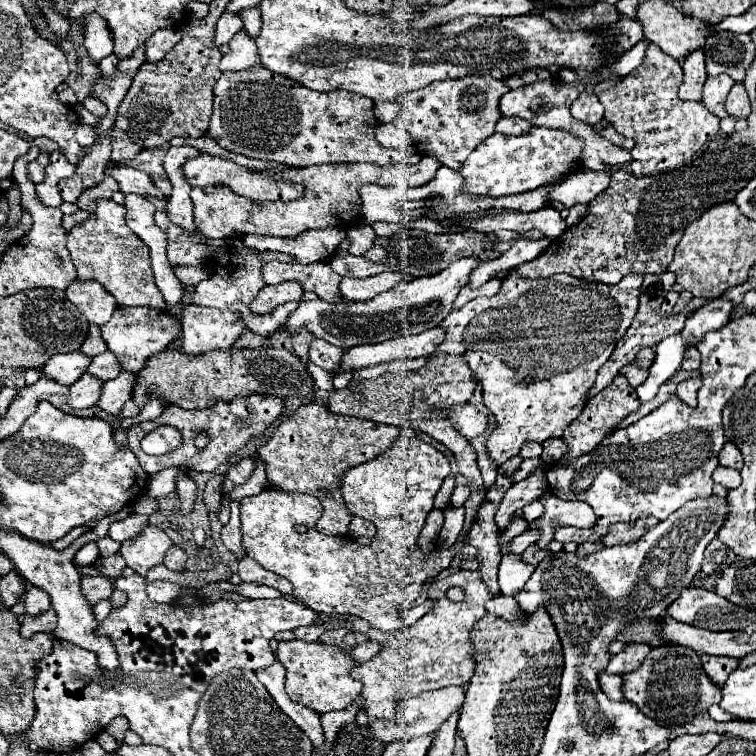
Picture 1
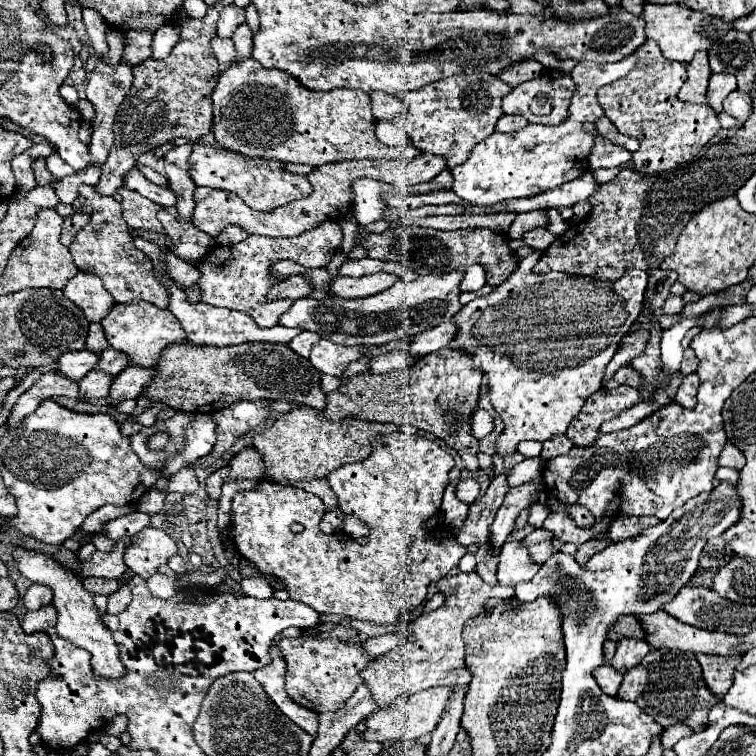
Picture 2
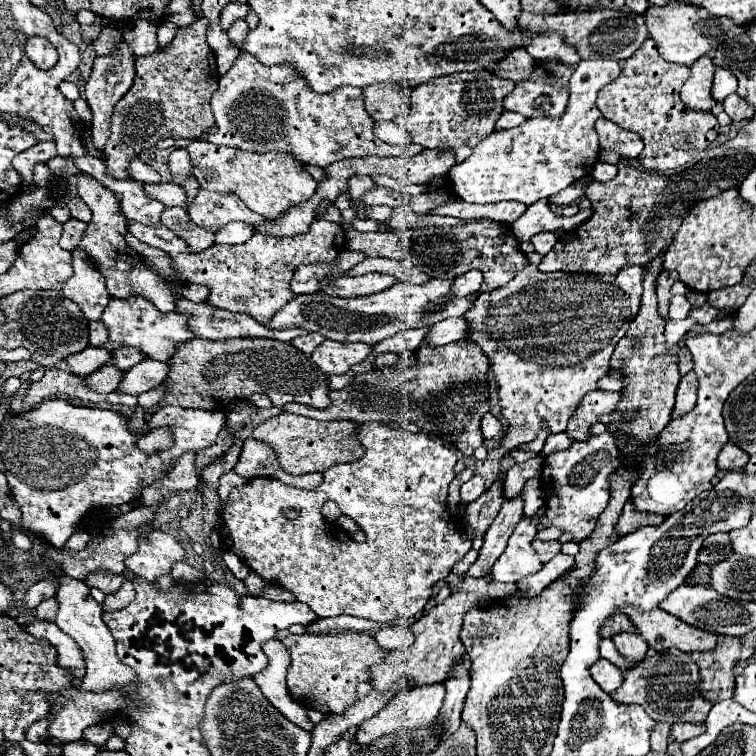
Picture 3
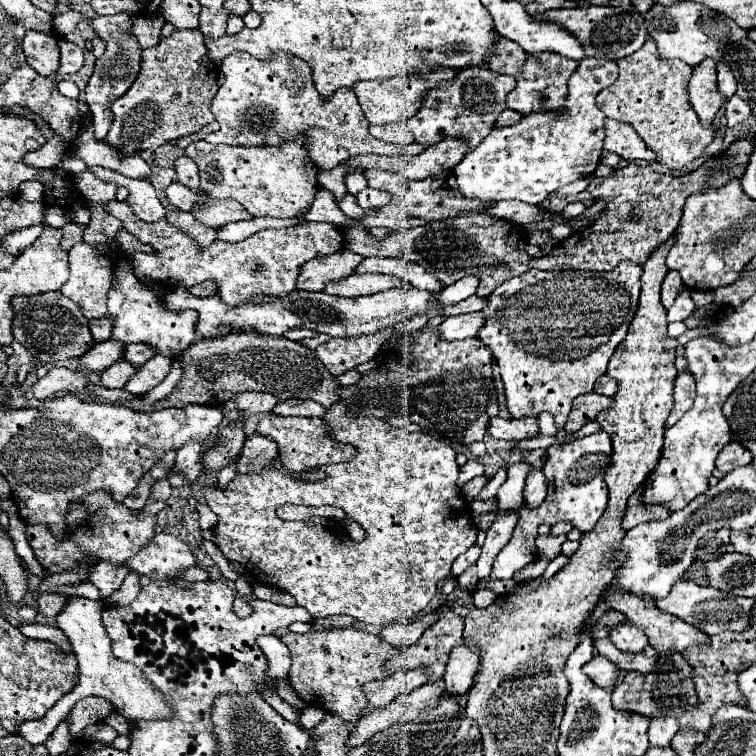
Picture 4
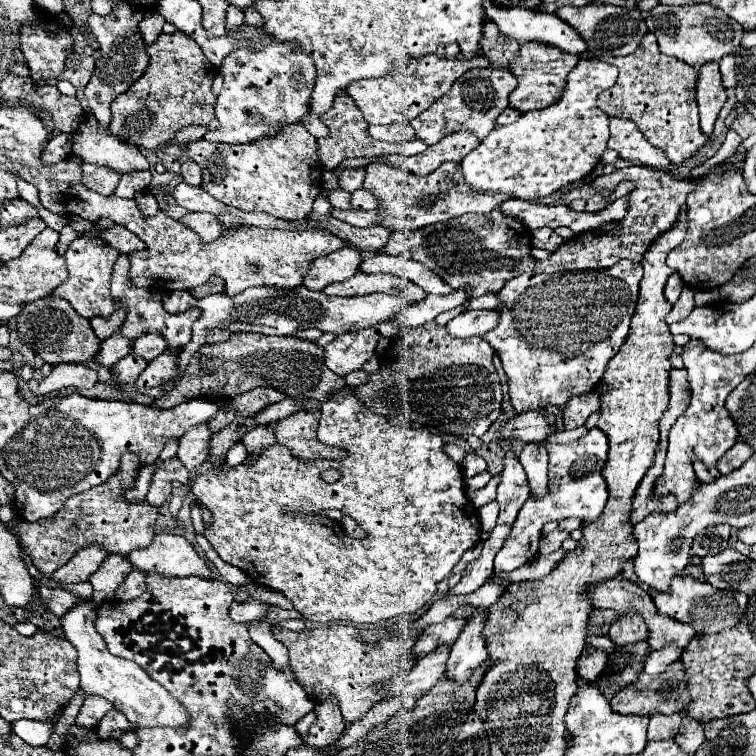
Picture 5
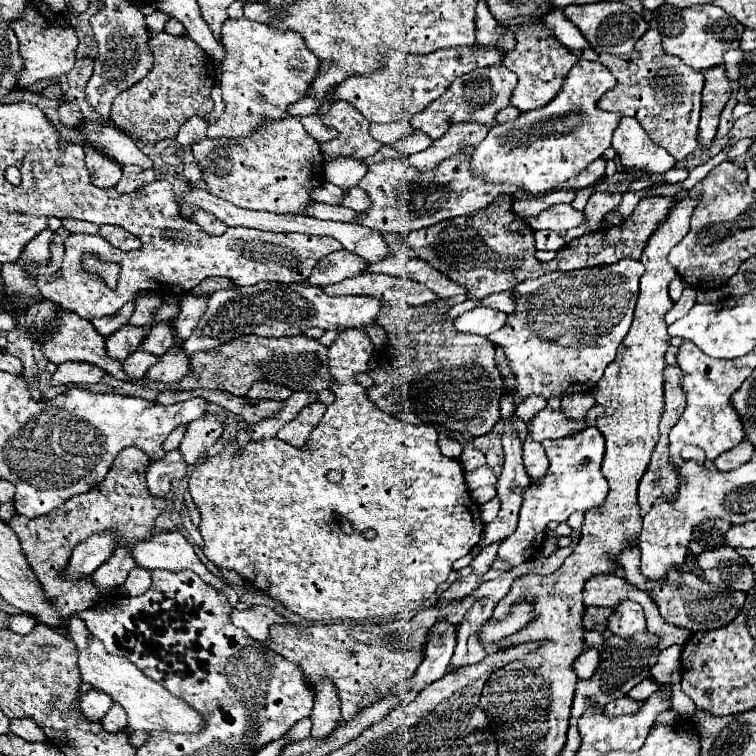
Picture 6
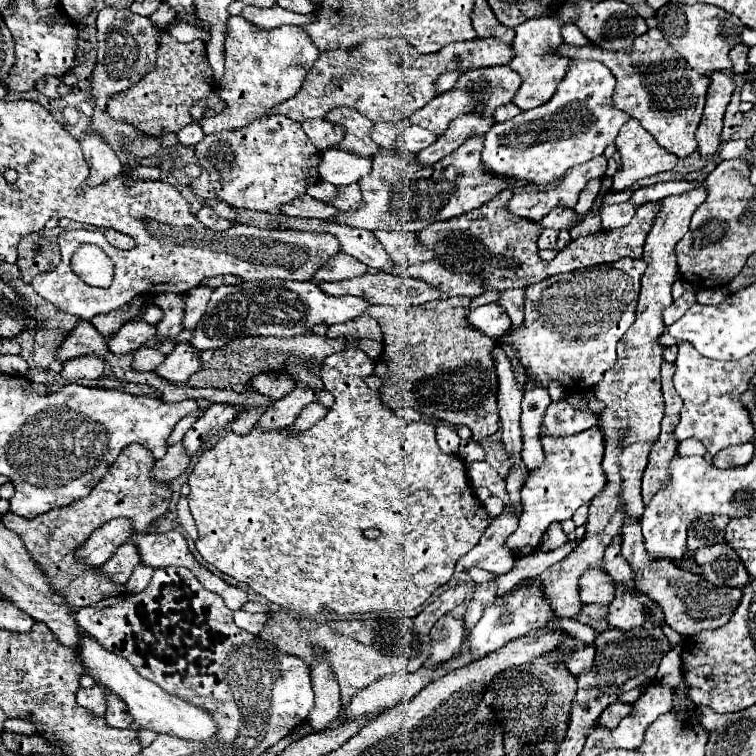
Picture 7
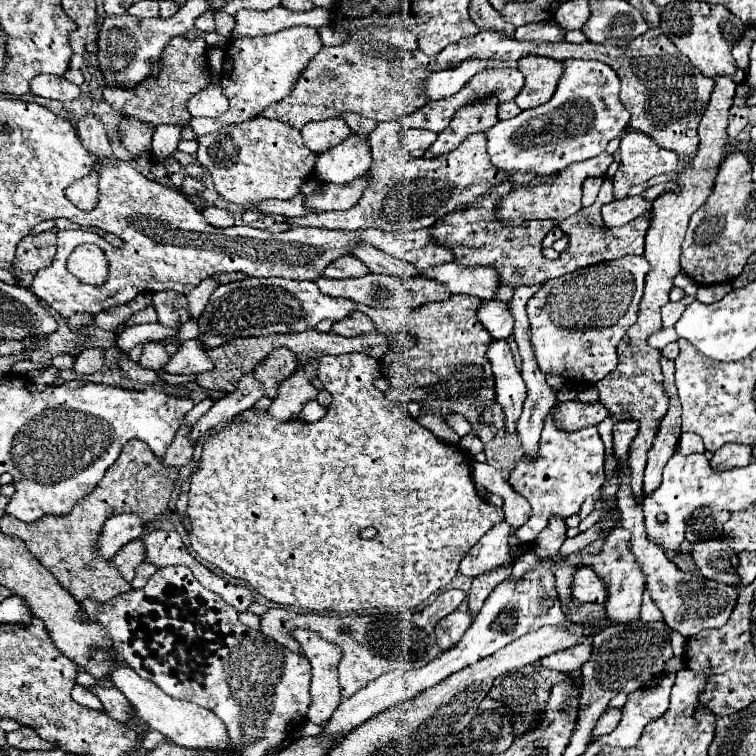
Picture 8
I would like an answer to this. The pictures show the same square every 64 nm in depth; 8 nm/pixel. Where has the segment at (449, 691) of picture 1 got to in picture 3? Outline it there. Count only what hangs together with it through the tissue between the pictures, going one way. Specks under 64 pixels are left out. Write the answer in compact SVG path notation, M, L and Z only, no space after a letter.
M436 684L436 686L422 686L422 688L412 688L408 692L400 692L396 694L376 716L364 720L360 726L358 726L358 732L354 736L354 742L364 746L364 744L370 744L372 740L384 736L384 734L390 734L394 730L400 730L400 728L418 728L418 726L430 726L436 718L438 718L438 712L442 708L442 702L444 702L444 686L442 684Z

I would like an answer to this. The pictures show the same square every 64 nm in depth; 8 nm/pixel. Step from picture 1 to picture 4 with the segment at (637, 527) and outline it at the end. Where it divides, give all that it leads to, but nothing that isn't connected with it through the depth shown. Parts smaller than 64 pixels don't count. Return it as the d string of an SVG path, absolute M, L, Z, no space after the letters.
M640 486L628 500L628 510L626 510L626 516L624 516L624 530L630 530L646 520L664 520L670 516L668 508L660 508L658 506L648 506L640 500L640 492L644 490L644 486Z

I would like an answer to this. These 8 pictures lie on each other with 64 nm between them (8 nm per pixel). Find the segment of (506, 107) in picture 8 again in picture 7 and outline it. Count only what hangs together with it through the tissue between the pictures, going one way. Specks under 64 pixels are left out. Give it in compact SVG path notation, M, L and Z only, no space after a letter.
M510 102L510 104L506 104L506 106L500 106L500 108L496 108L496 112L494 112L494 118L496 118L496 122L504 122L504 120L510 120L510 118L514 118L518 112L520 112L520 108L518 108L518 106L514 106L514 104Z

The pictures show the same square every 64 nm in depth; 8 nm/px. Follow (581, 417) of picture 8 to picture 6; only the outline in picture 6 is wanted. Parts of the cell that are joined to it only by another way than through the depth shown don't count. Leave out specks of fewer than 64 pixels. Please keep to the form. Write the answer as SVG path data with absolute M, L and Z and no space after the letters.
M544 408L542 412L536 414L536 418L532 420L532 424L528 426L530 434L534 436L536 442L542 442L546 438L564 438L564 436L572 436L580 430L588 428L588 420L568 420L562 412L562 408L558 410L550 410Z

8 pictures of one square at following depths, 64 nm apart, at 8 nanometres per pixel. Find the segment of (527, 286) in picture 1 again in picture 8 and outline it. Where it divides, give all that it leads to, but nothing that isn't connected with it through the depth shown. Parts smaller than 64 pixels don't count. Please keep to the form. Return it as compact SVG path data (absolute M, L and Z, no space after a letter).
M628 255L610 262L600 262L596 266L586 266L572 274L548 280L538 294L528 300L530 318L530 340L536 348L536 360L544 374L560 374L568 380L584 380L596 384L616 368L616 346L626 334L626 330L638 318L638 304L644 294L644 278L651 267L644 256Z

